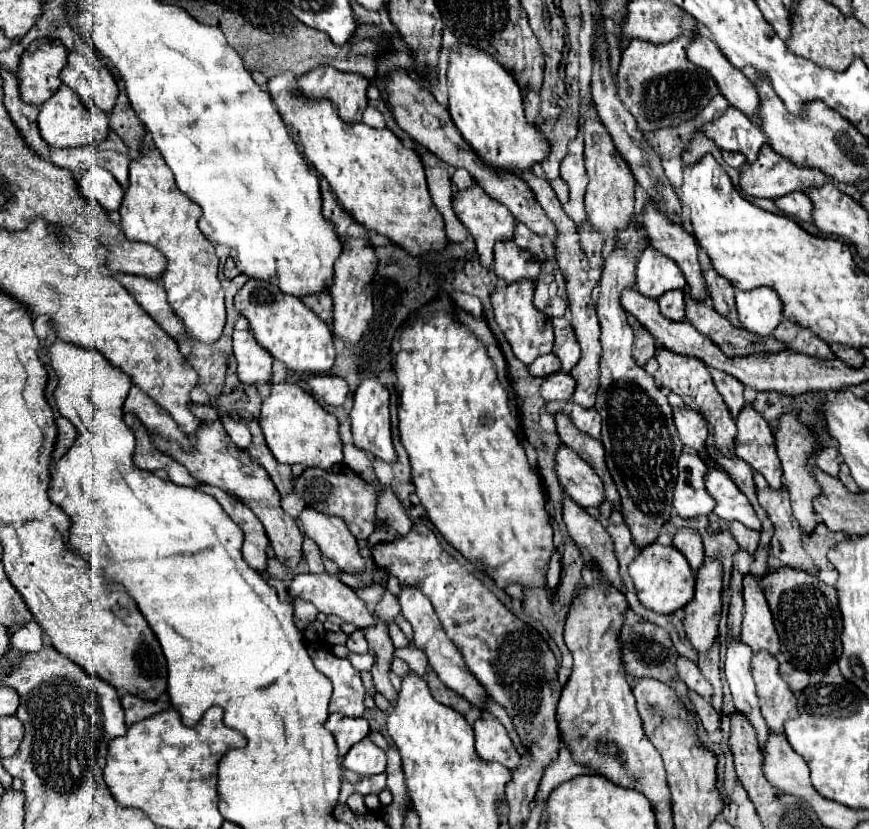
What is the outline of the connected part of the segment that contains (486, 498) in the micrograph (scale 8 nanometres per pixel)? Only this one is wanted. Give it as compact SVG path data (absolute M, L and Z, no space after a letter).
M448 313L418 315L414 324L401 330L396 376L400 394L400 438L410 456L412 484L416 486L416 494L426 508L430 522L450 546L464 554L466 560L482 564L498 588L504 590L510 584L518 584L522 590L544 588L546 570L556 550L554 530L545 509L540 478L530 466L516 432L512 430L516 424L508 408L508 392L502 388L484 344L468 326L460 324Z

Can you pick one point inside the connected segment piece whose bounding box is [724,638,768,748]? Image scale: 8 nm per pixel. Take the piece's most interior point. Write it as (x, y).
(737, 667)

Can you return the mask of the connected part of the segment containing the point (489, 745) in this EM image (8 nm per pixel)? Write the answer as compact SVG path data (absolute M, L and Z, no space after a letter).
M486 712L482 718L474 722L474 732L476 752L482 760L498 762L508 770L516 770L520 766L520 754L508 738L506 728L490 712Z

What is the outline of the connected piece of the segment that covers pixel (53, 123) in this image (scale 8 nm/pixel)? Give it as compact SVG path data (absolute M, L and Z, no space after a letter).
M60 86L56 94L40 106L38 128L40 128L40 136L52 148L74 148L74 146L84 146L84 144L96 146L96 142L106 140L110 132L110 122L104 110L98 110L96 106L88 108L76 92L72 92L68 86Z

